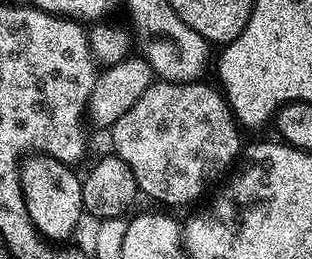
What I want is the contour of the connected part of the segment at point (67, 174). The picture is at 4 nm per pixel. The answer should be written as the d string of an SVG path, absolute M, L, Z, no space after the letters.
M43 152L25 157L18 166L20 187L26 204L26 212L39 234L49 240L68 240L76 230L80 218L85 217L82 204L82 178L75 174L73 167L66 162L59 162Z

